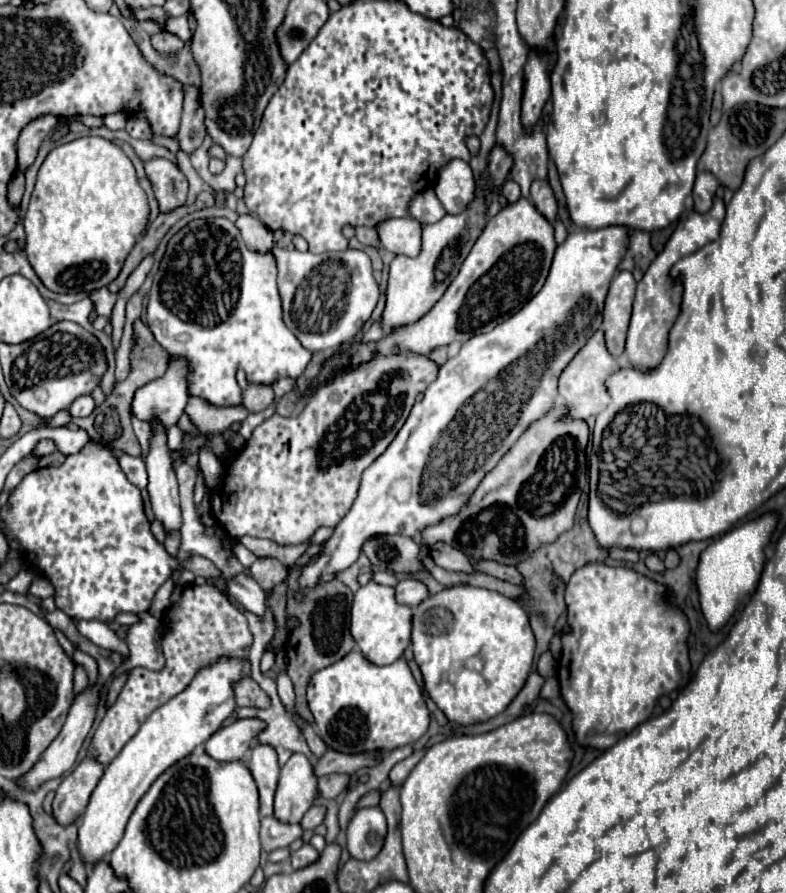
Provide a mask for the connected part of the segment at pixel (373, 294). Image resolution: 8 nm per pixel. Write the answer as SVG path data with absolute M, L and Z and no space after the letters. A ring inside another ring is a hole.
M274 248L278 264L278 290L282 296L284 322L290 332L310 352L334 350L342 342L350 340L362 324L370 318L378 304L378 284L372 276L370 258L362 250L344 252L298 252ZM344 278L348 278L344 288Z

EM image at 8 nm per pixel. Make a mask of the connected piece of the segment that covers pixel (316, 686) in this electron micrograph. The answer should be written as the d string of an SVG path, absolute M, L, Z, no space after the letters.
M352 650L340 662L318 670L308 686L308 706L314 714L320 738L338 752L358 754L394 750L414 744L430 722L430 712L406 660L376 666L360 650Z

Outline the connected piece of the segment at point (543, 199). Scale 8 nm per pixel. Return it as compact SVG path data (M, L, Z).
M534 180L530 186L530 200L534 202L534 206L550 220L554 222L556 212L558 212L558 204L556 204L556 196L550 188L548 180Z

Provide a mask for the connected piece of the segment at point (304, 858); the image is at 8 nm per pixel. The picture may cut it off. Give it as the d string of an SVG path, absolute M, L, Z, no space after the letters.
M304 844L300 850L292 852L292 868L300 870L300 868L312 864L316 858L318 858L318 852L310 844Z

